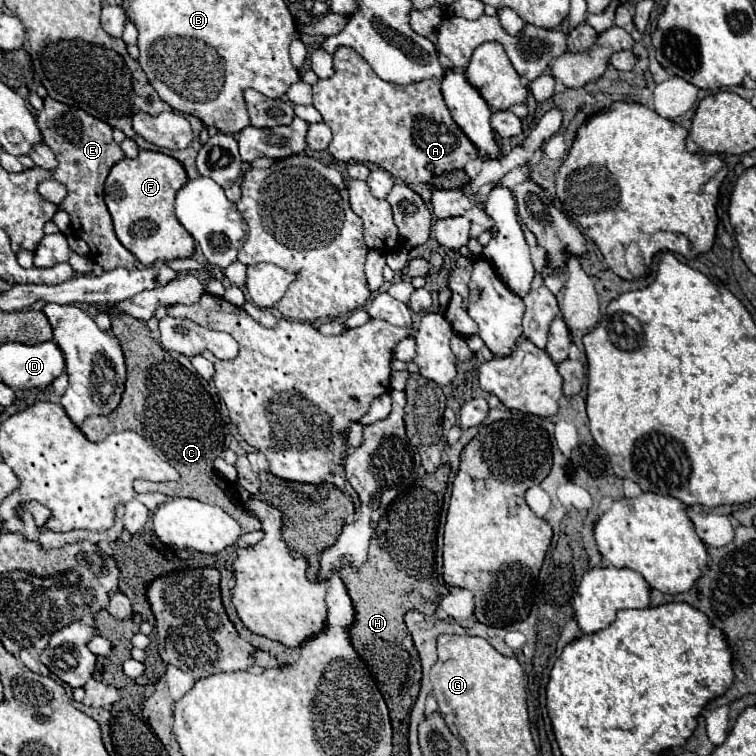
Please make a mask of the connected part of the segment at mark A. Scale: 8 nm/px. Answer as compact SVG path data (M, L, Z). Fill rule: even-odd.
M341 46L333 54L333 64L335 64L335 74L327 80L317 80L317 84L313 84L313 106L321 112L323 122L333 132L329 152L337 160L373 162L411 186L419 182L429 182L433 176L439 176L443 172L463 168L469 162L469 158L479 156L477 146L453 122L443 102L439 80L429 78L415 84L407 84L407 86L389 84L373 72L369 62L361 54L357 54L353 48L347 48L347 46Z

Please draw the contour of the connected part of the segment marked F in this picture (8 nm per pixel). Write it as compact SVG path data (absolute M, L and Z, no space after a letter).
M141 150L137 158L123 158L111 168L105 182L105 204L119 242L133 252L141 264L149 266L159 260L167 262L193 256L195 240L173 212L175 194L185 182L187 174L181 162L155 150Z

